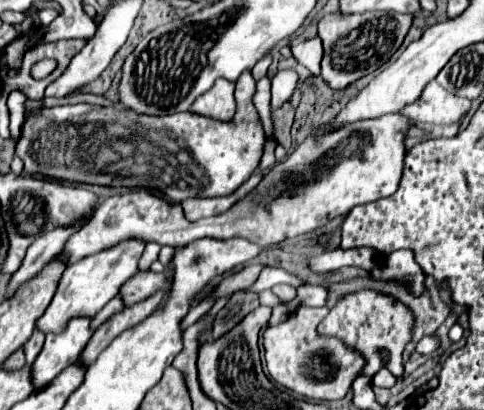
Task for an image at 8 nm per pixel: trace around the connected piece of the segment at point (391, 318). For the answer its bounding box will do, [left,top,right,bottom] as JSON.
[318,288,416,378]

